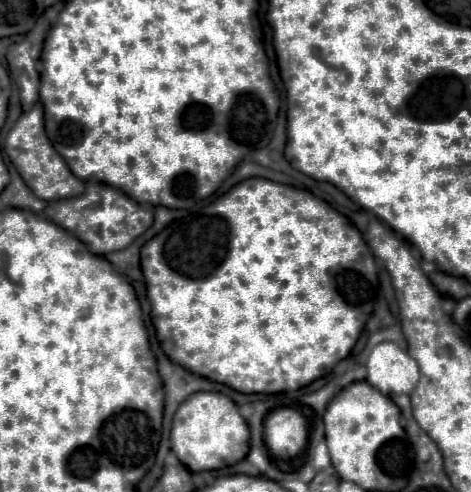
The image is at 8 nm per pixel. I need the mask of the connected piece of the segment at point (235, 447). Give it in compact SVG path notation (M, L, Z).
M194 392L176 410L170 444L176 456L192 472L218 470L240 462L250 450L250 430L232 398L220 392Z

